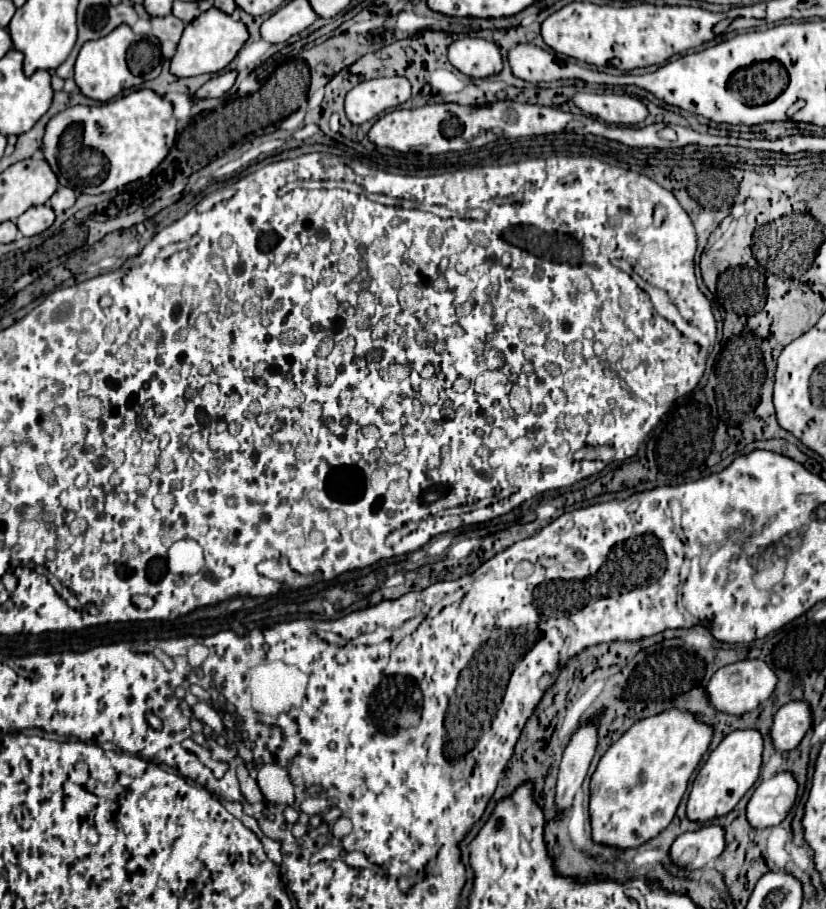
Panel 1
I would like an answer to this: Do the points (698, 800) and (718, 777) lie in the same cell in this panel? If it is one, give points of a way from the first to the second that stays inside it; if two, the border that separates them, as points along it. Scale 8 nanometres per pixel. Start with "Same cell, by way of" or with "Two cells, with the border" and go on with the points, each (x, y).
Same cell, by way of (707, 790)

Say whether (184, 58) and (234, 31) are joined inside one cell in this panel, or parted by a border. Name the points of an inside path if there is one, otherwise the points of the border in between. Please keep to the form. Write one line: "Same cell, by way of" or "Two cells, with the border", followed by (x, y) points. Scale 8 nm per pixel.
Same cell, by way of (208, 43)

